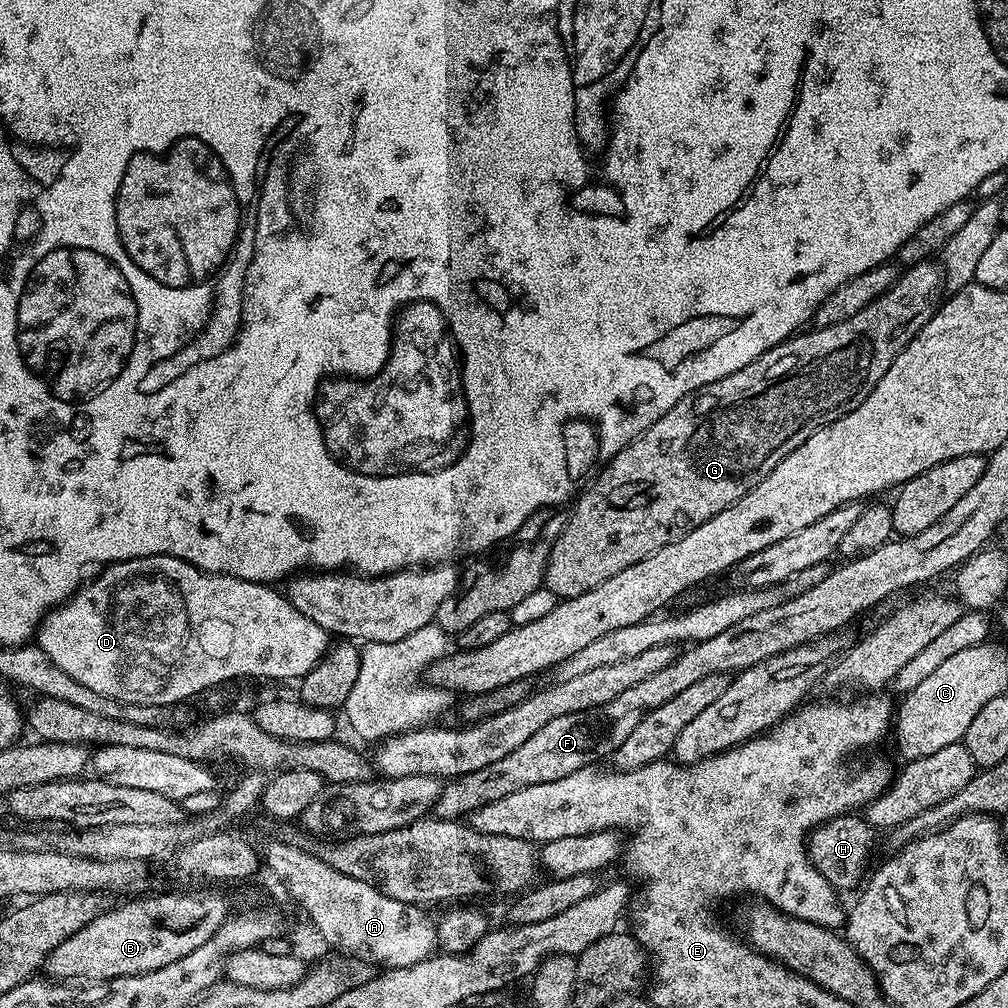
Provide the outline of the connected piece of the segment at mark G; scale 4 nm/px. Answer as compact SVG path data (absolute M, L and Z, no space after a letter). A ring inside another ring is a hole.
M935 259L923 260L905 267L900 273L898 282L894 286L890 286L890 290L886 290L886 294L882 294L874 302L870 302L870 306L866 306L866 310L858 310L858 314L846 318L846 322L834 322L834 326L826 326L825 328L813 327L812 332L808 332L809 330L801 331L788 340L783 340L778 346L766 350L766 354L754 358L754 362L750 362L750 366L742 366L742 370L734 370L734 374L726 374L726 378L718 378L718 382L710 382L706 386L683 396L671 410L662 414L662 418L658 418L658 422L654 422L654 426L646 429L638 439L631 440L614 459L603 465L599 475L579 493L578 499L571 505L571 507L573 506L572 513L567 513L564 528L560 531L560 536L550 550L550 558L544 571L543 587L549 588L555 596L565 600L572 600L578 594L586 594L586 590L594 590L594 586L602 586L602 582L606 582L606 578L614 578L614 574L626 570L626 566L634 566L634 562L642 562L650 554L662 550L662 546L670 544L674 540L680 540L690 530L702 526L702 522L714 518L714 514L718 514L729 508L734 502L738 502L738 498L742 498L747 492L754 490L754 486L758 486L758 482L762 482L762 478L766 478L766 474L770 474L770 470L774 470L774 466L778 466L778 462L782 462L782 458L786 458L786 454L798 450L798 446L802 446L802 442L806 442L806 438L810 438L810 434L814 434L819 428L825 428L830 422L850 414L850 410L854 410L858 406L862 406L862 402L866 402L866 394L870 390L874 390L874 386L878 386L878 378L882 378L882 374L886 374L886 370L890 370L890 362L894 362L894 358L898 358L901 350L916 337L918 330L922 330L922 326L926 326L926 322L930 322L930 318L936 313L937 307L941 303L942 295L940 296L940 292L942 293L943 288L944 273Z

